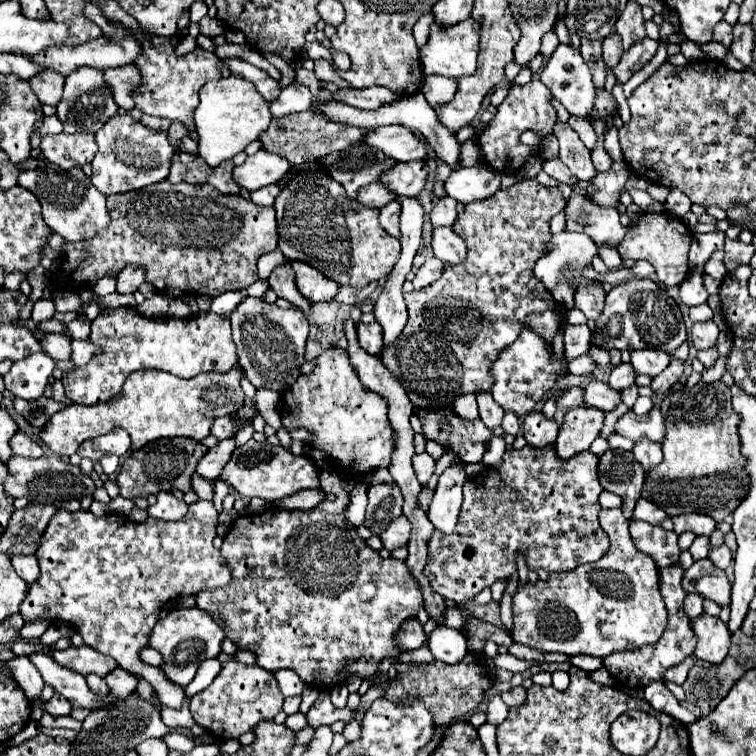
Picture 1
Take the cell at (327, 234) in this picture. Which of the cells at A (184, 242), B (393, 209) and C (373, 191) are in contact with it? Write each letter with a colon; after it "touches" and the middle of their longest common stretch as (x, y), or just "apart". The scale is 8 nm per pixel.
A: touches (276, 226)
B: touches (384, 228)
C: touches (366, 205)

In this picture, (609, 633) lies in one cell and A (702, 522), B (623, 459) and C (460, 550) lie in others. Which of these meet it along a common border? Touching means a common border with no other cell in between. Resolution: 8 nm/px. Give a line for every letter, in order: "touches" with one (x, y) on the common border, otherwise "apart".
A: apart
B: touches (624, 515)
C: touches (595, 560)

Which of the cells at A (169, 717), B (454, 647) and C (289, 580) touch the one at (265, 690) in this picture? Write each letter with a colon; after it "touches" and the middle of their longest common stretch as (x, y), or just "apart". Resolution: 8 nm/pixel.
A: touches (190, 712)
B: apart
C: touches (264, 668)

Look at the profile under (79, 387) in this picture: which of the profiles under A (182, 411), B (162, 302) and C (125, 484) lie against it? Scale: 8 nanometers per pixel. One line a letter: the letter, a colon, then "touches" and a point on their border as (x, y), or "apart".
A: touches (155, 369)
B: touches (147, 316)
C: apart

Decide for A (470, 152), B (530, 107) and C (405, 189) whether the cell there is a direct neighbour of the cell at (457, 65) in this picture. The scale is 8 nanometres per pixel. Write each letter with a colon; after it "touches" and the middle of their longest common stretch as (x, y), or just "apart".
A: apart
B: apart
C: apart

